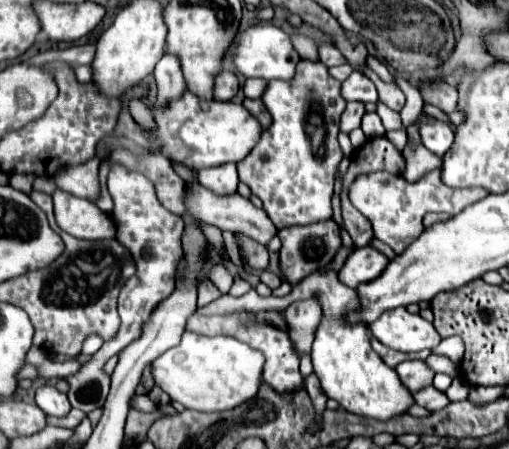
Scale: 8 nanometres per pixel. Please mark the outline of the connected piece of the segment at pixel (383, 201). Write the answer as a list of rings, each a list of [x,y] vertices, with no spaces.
[[[440,169],[428,173],[426,177],[422,177],[416,183],[408,183],[406,179],[402,179],[398,175],[378,171],[378,173],[358,177],[350,189],[352,205],[370,219],[370,223],[374,227],[374,237],[380,241],[388,241],[388,245],[394,249],[394,253],[406,251],[406,247],[422,235],[422,231],[424,231],[422,217],[426,213],[438,211],[438,213],[458,215],[462,209],[480,201],[486,195],[488,195],[488,191],[480,189],[480,187],[468,187],[468,189],[446,187],[440,181]]]

